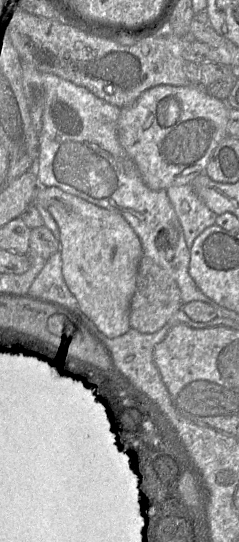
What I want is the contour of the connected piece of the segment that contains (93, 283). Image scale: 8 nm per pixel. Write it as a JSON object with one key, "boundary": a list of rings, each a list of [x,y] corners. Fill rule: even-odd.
{"boundary":[[[39,187],[34,204],[44,206],[58,225],[63,278],[82,312],[107,337],[127,332],[138,267],[144,255],[140,239],[130,224],[121,214],[57,187]]]}

